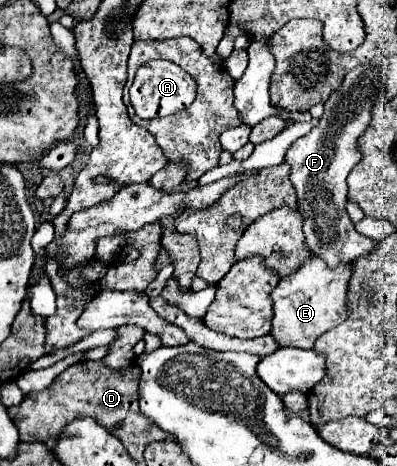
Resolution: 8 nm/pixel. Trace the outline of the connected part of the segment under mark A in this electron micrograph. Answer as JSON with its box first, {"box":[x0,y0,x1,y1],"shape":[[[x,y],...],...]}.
{"box":[130,60,196,119],"shape":[[[152,60],[137,70],[130,87],[130,101],[138,117],[154,119],[186,109],[194,101],[196,89],[195,80],[180,66],[168,60]]]}

